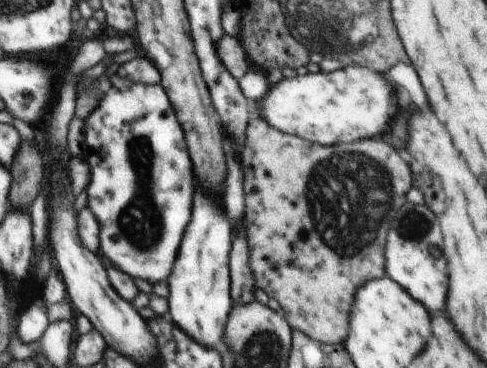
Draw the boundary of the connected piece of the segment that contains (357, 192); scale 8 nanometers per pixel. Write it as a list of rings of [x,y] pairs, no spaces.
[[[253,115],[246,126],[246,140],[240,154],[242,169],[244,170],[245,210],[244,221],[246,230],[246,242],[250,255],[250,266],[255,276],[255,286],[264,290],[269,298],[274,298],[280,303],[285,312],[286,322],[294,331],[303,332],[308,338],[316,342],[333,345],[346,340],[350,327],[350,313],[355,303],[355,294],[359,287],[368,281],[386,277],[385,254],[386,234],[390,230],[392,218],[398,214],[398,210],[406,202],[406,192],[412,188],[412,172],[410,166],[398,156],[398,152],[382,142],[382,140],[362,140],[362,142],[350,142],[321,146],[294,136],[270,128],[266,120]]]

